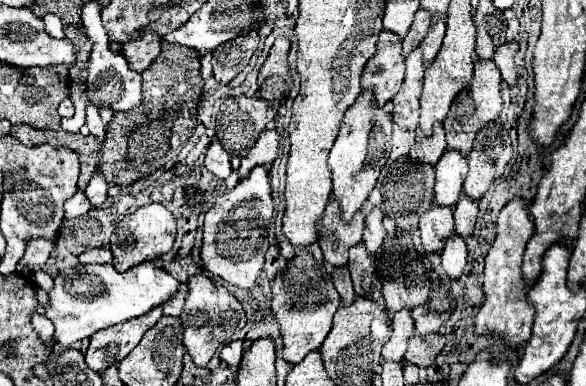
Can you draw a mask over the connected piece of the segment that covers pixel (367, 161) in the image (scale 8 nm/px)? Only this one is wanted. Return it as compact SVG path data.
M371 90L361 92L345 112L339 136L329 154L329 166L333 170L333 196L341 204L345 222L353 218L353 214L363 206L375 188L377 176L391 152L391 124L391 112L377 106Z

